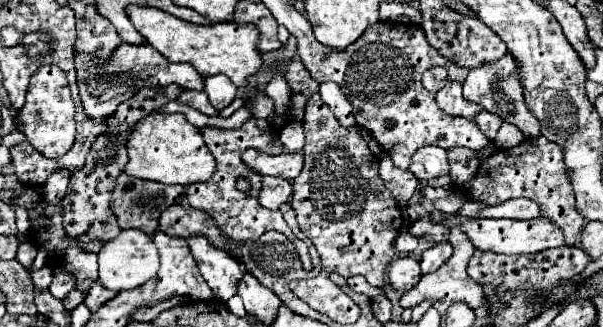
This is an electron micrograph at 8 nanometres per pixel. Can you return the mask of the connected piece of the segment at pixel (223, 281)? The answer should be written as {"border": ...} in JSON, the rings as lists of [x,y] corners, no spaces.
{"border":[[[191,235],[185,237],[185,241],[215,297],[223,301],[233,297],[237,293],[237,281],[245,275],[245,269],[227,251],[215,249],[215,245],[203,235]]]}

